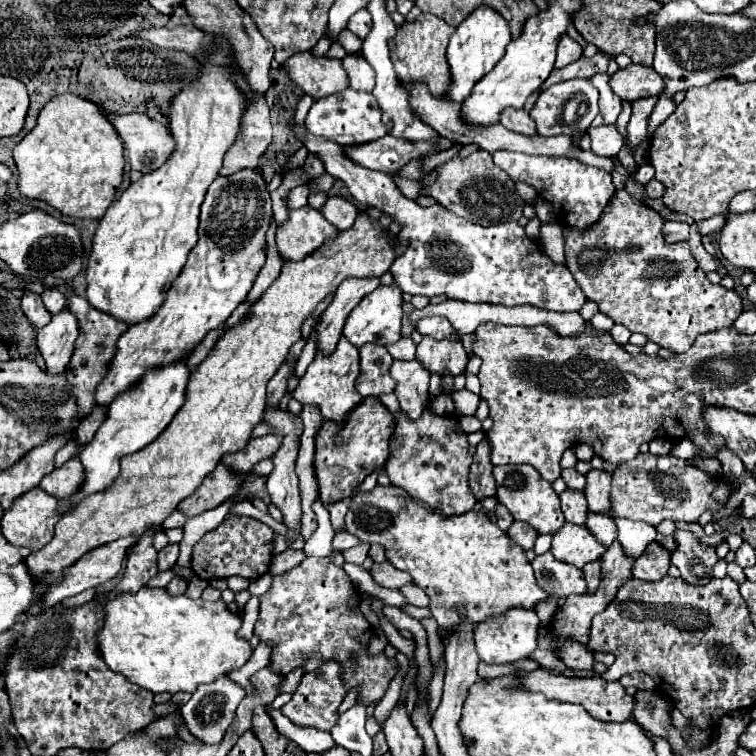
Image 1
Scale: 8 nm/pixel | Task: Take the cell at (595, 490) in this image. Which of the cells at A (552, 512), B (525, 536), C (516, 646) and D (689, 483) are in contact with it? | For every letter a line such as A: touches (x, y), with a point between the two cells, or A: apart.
A: apart
B: apart
C: apart
D: touches (610, 493)

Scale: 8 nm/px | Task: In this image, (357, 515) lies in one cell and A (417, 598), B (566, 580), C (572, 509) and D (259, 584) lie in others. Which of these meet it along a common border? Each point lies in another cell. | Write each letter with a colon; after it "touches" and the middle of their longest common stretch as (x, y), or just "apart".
A: touches (423, 591)
B: touches (536, 580)
C: apart
D: apart

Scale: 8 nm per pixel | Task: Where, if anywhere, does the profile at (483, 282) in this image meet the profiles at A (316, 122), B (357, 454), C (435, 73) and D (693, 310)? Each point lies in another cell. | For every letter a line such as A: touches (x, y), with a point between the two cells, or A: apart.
A: touches (326, 137)
B: apart
C: apart
D: touches (575, 281)

